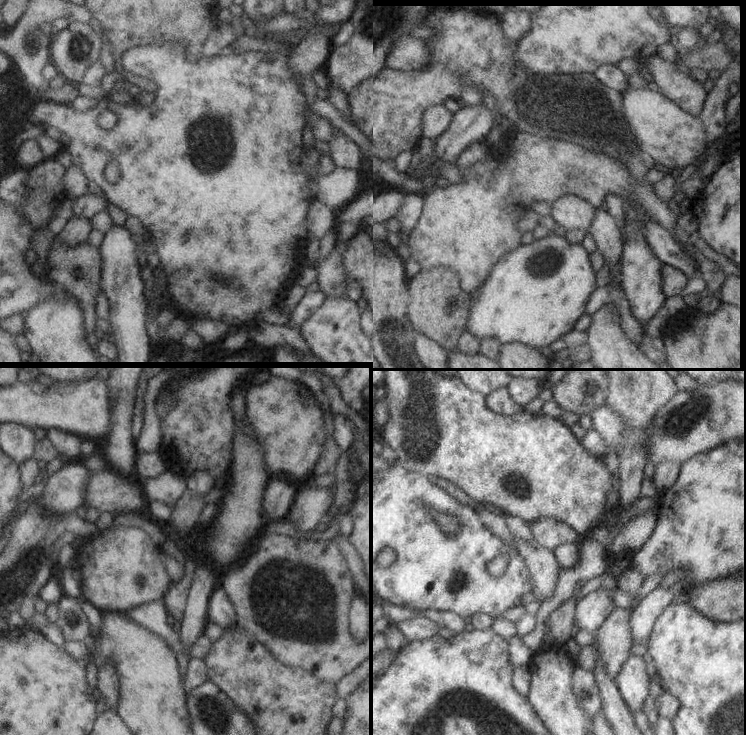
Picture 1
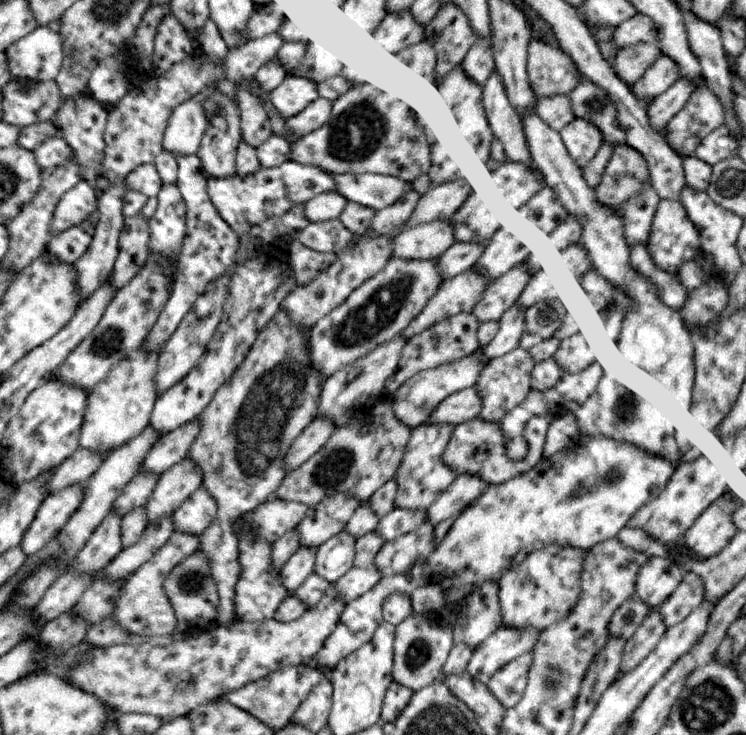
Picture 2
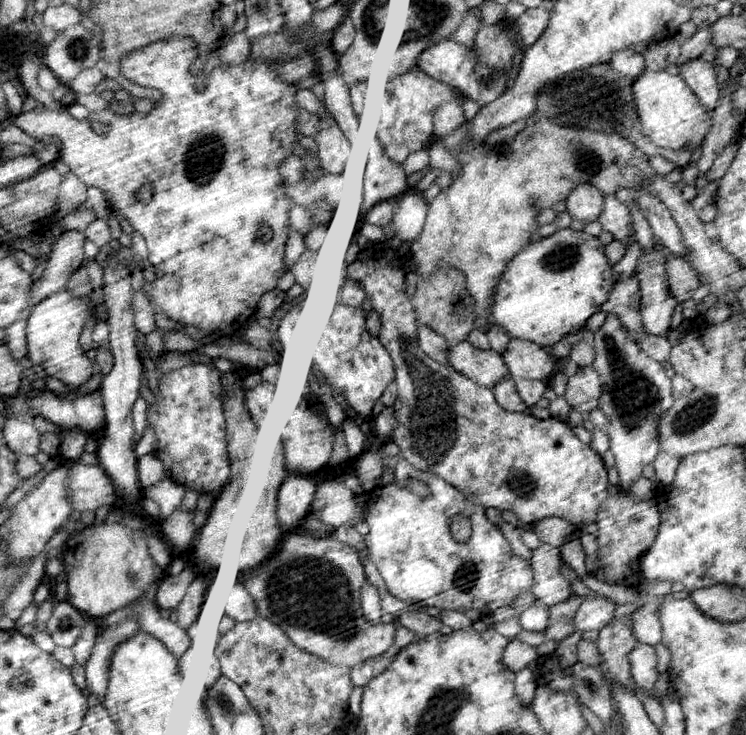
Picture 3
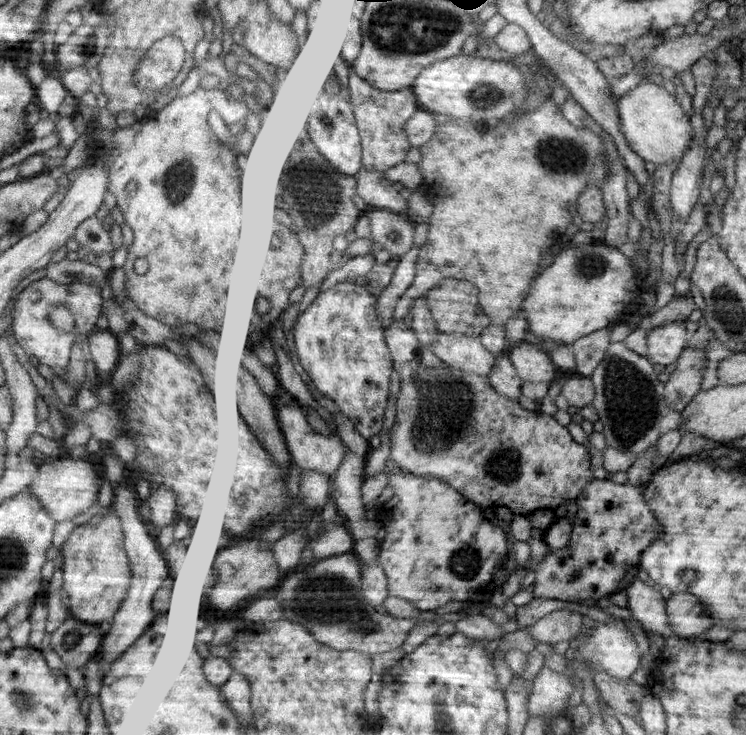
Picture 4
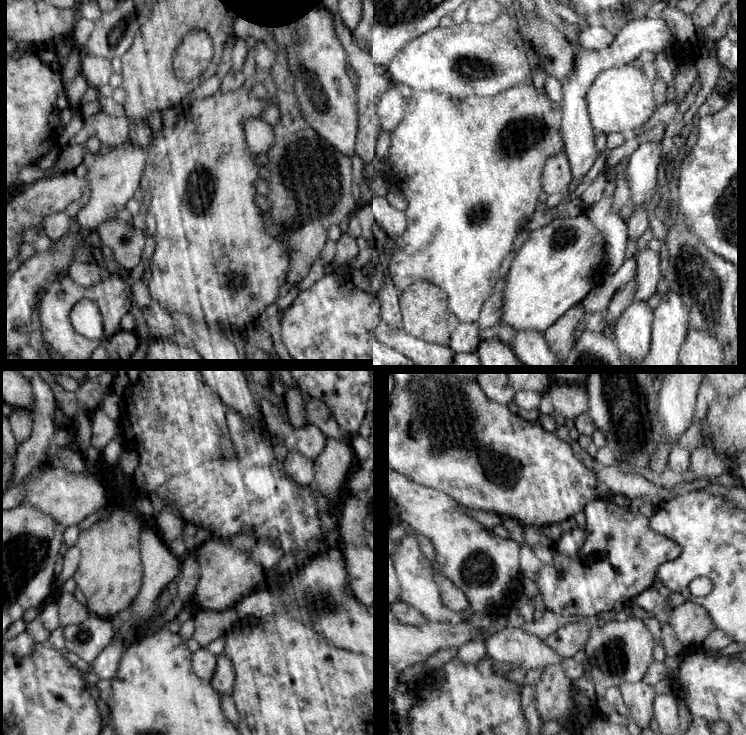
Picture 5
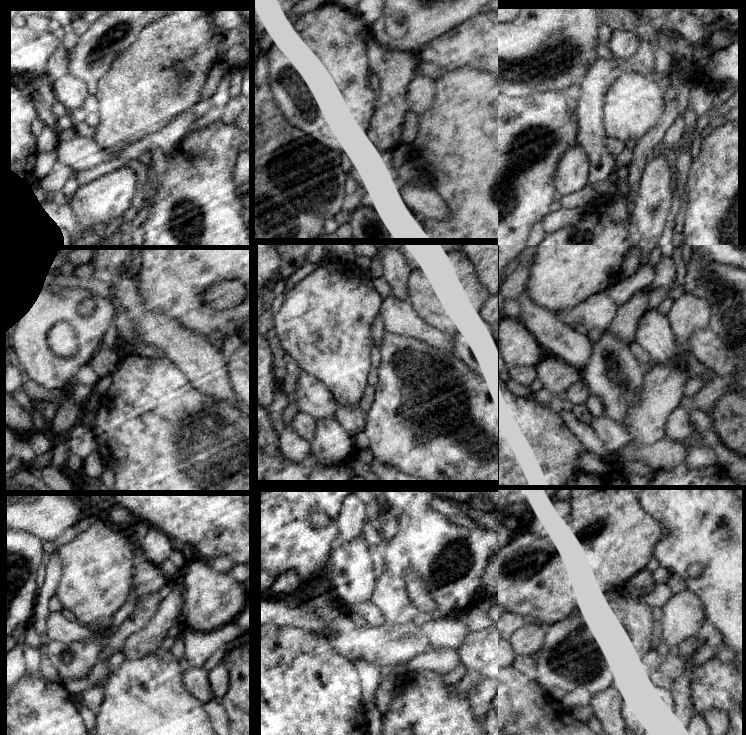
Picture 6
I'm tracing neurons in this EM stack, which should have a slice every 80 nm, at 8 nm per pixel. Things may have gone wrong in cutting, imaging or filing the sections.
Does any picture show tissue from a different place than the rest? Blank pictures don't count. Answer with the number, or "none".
2

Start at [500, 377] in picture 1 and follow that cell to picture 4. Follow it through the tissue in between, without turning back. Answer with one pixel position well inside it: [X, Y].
[472, 356]

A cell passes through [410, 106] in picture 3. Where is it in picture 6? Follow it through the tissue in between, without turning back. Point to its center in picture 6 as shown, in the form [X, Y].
[397, 69]

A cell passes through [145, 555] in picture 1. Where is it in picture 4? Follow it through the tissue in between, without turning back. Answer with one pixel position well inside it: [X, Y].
[96, 572]

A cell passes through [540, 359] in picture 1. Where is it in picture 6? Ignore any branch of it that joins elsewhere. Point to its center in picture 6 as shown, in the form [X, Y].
[518, 346]

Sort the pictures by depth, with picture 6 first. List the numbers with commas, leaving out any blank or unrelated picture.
6, 5, 4, 3, 1

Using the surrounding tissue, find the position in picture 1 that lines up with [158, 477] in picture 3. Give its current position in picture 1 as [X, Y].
[158, 479]

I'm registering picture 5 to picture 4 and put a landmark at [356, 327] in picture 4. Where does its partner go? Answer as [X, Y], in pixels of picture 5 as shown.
[347, 322]

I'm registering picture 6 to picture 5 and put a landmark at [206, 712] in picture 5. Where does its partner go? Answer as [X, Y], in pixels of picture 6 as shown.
[198, 729]

